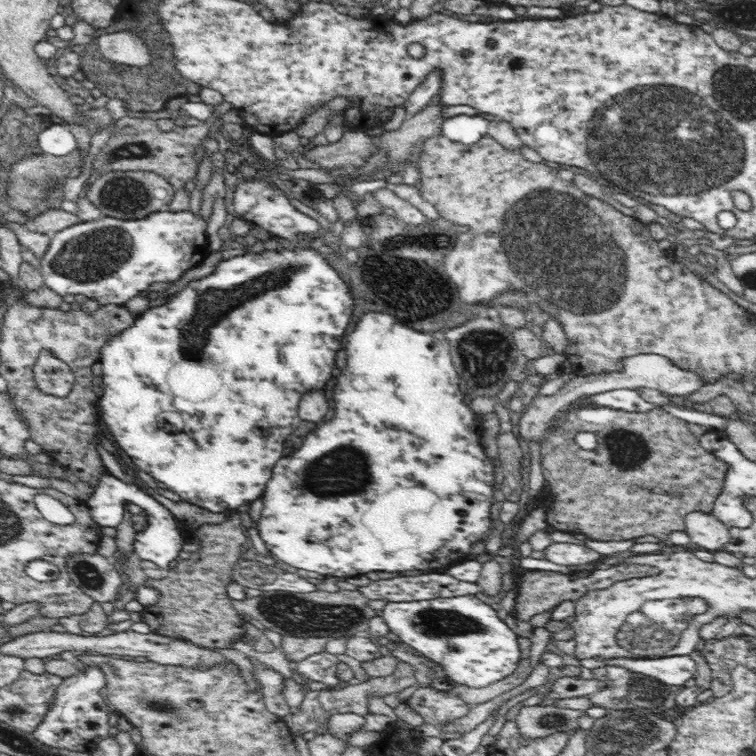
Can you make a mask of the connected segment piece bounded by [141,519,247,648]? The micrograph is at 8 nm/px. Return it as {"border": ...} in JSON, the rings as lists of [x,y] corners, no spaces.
{"border":[[[228,519],[221,524],[203,524],[197,529],[200,559],[195,562],[182,559],[175,567],[168,568],[164,580],[156,579],[156,584],[160,584],[160,600],[141,612],[142,621],[148,624],[151,632],[207,648],[230,648],[230,643],[234,644],[246,634],[244,621],[238,617],[226,594],[226,582],[232,580],[230,573],[240,563],[241,547],[247,541],[238,528]]]}

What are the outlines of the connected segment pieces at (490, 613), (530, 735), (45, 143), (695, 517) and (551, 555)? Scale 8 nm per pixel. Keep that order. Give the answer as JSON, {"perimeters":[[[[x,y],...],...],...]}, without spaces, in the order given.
{"perimeters":[[[[470,594],[443,599],[387,602],[380,616],[386,621],[389,632],[393,632],[404,644],[412,646],[420,654],[420,660],[442,666],[446,678],[458,685],[481,688],[511,676],[521,662],[519,636],[496,615],[496,611],[489,603]]],[[[526,706],[522,707],[520,713],[515,718],[515,724],[519,728],[522,740],[540,739],[562,730],[556,730],[556,726],[544,726],[540,720],[542,716],[548,714],[556,714],[560,716],[564,712],[564,708],[558,706]]],[[[50,123],[43,131],[39,130],[36,135],[40,150],[52,156],[64,157],[77,147],[76,139],[66,123]]],[[[689,512],[688,516],[685,516],[684,530],[690,537],[690,548],[720,551],[730,542],[728,525],[720,522],[712,512]]],[[[570,542],[553,543],[544,550],[544,554],[546,560],[567,567],[590,564],[604,557],[586,546]]]]}

